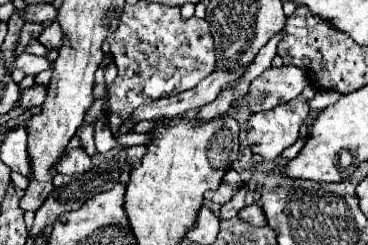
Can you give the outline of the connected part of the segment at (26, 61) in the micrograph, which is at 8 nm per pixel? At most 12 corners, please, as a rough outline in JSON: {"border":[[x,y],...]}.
{"border":[[21,54],[17,68],[25,76],[37,76],[49,68],[47,58]]}

